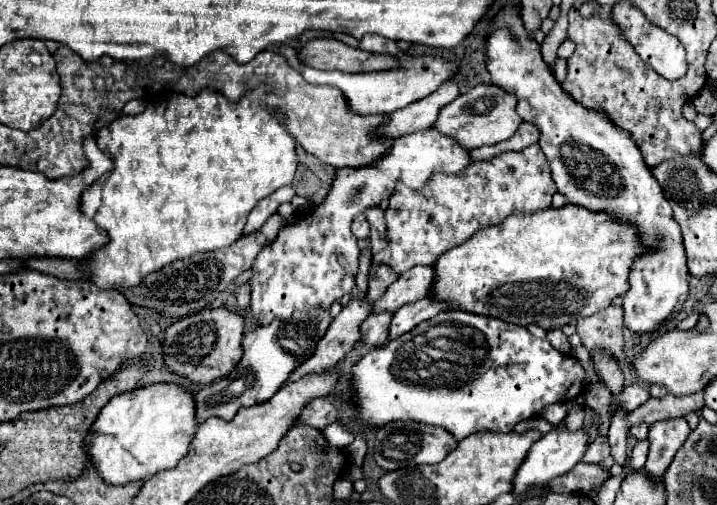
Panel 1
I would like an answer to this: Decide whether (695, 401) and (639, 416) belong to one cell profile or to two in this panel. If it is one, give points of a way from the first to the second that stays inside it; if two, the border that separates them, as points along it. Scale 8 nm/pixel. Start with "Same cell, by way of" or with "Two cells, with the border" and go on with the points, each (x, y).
Same cell, by way of (667, 407)

